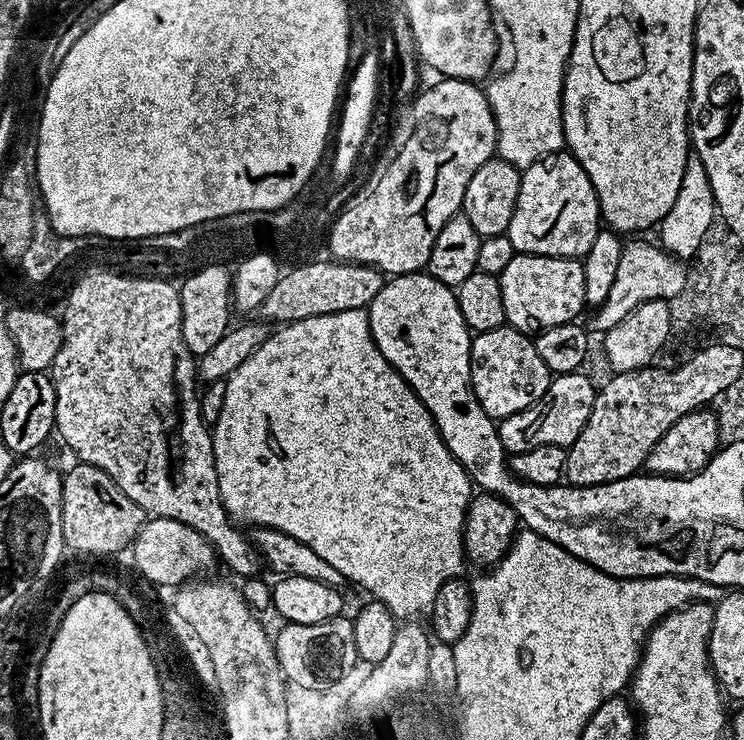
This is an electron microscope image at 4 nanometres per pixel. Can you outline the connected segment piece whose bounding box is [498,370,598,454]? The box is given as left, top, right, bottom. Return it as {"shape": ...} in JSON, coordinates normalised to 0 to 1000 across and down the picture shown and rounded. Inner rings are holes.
{"shape":[[[784,501],[755,504],[741,509],[734,532],[720,546],[707,554],[696,554],[696,559],[685,559],[671,569],[672,591],[677,609],[684,614],[718,608],[723,603],[750,603],[762,607],[782,586],[782,576],[788,576],[788,565],[793,565],[793,554],[801,542],[802,520]]]}

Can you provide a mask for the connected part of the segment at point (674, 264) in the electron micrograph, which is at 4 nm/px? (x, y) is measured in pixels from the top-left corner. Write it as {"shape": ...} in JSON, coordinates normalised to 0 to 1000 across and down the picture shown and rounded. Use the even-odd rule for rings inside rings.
{"shape":[[[840,328],[836,349],[831,354],[831,370],[825,370],[825,382],[820,397],[815,397],[815,408],[809,408],[797,422],[794,447],[802,451],[817,449],[836,430],[841,430],[853,416],[863,414],[870,405],[907,407],[907,400],[921,399],[927,384],[927,368],[919,364],[921,353],[901,341],[892,339],[886,328],[848,330]]]}

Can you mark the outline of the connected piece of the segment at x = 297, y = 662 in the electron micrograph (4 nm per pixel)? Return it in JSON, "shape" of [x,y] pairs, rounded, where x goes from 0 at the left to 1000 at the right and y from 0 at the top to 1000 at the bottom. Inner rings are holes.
{"shape":[[[458,830],[444,835],[438,841],[426,843],[383,842],[376,855],[370,855],[371,888],[376,895],[376,907],[388,926],[399,924],[418,932],[438,934],[456,926],[481,896],[478,874],[476,873],[476,846],[466,831]]]}

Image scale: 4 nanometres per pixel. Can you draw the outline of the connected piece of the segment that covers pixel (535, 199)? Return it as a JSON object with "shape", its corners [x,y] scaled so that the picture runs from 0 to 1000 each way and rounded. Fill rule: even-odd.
{"shape":[[[733,211],[700,231],[696,273],[680,315],[695,342],[782,349],[798,332],[798,322],[808,312],[806,269],[773,211]]]}

